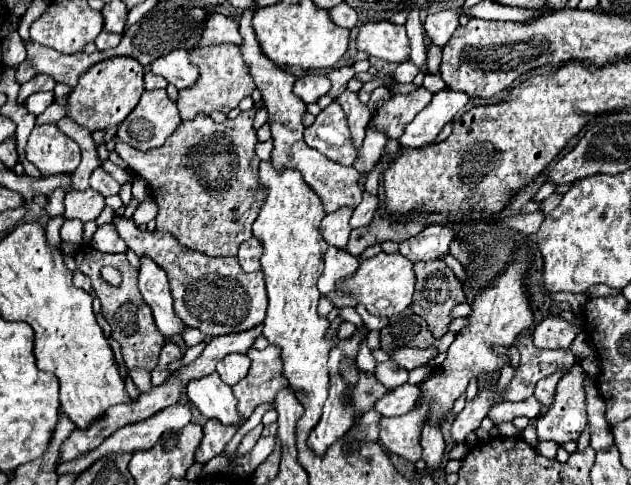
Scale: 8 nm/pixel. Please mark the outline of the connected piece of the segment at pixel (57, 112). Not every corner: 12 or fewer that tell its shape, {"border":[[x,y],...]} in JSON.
{"border":[[53,102],[35,124],[53,124],[66,116],[65,104]]}

